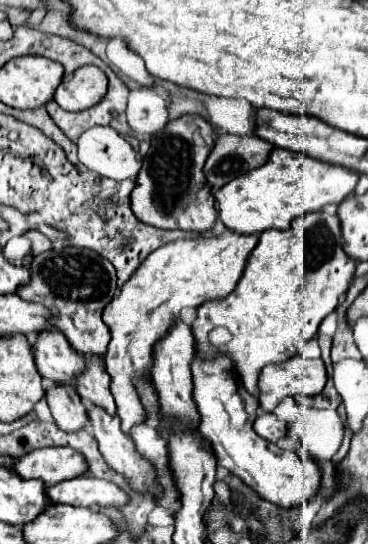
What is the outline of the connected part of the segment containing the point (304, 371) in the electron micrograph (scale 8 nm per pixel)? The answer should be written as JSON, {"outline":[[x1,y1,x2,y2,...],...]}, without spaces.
{"outline":[[294,356,284,364,270,364,262,368,258,378,258,402,264,412,272,412,282,398,296,394,314,396,322,392,324,384,326,370,322,360]]}

